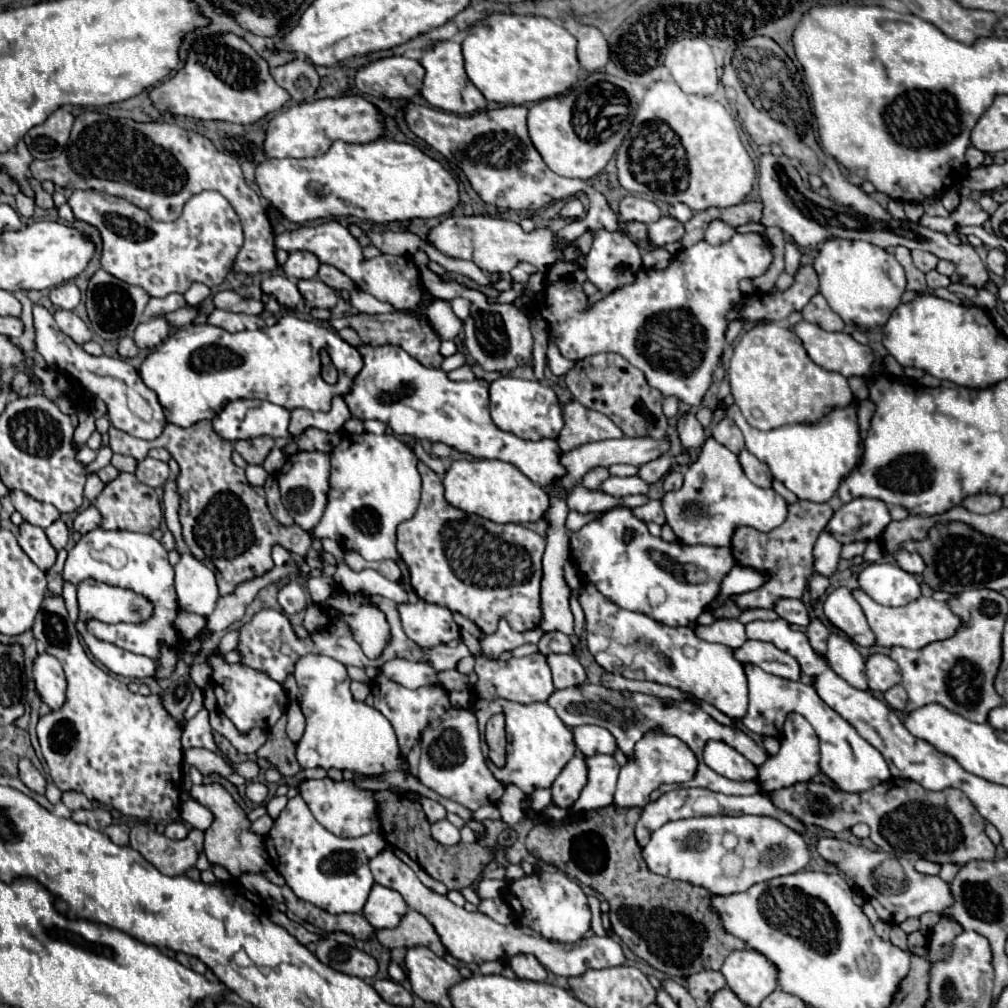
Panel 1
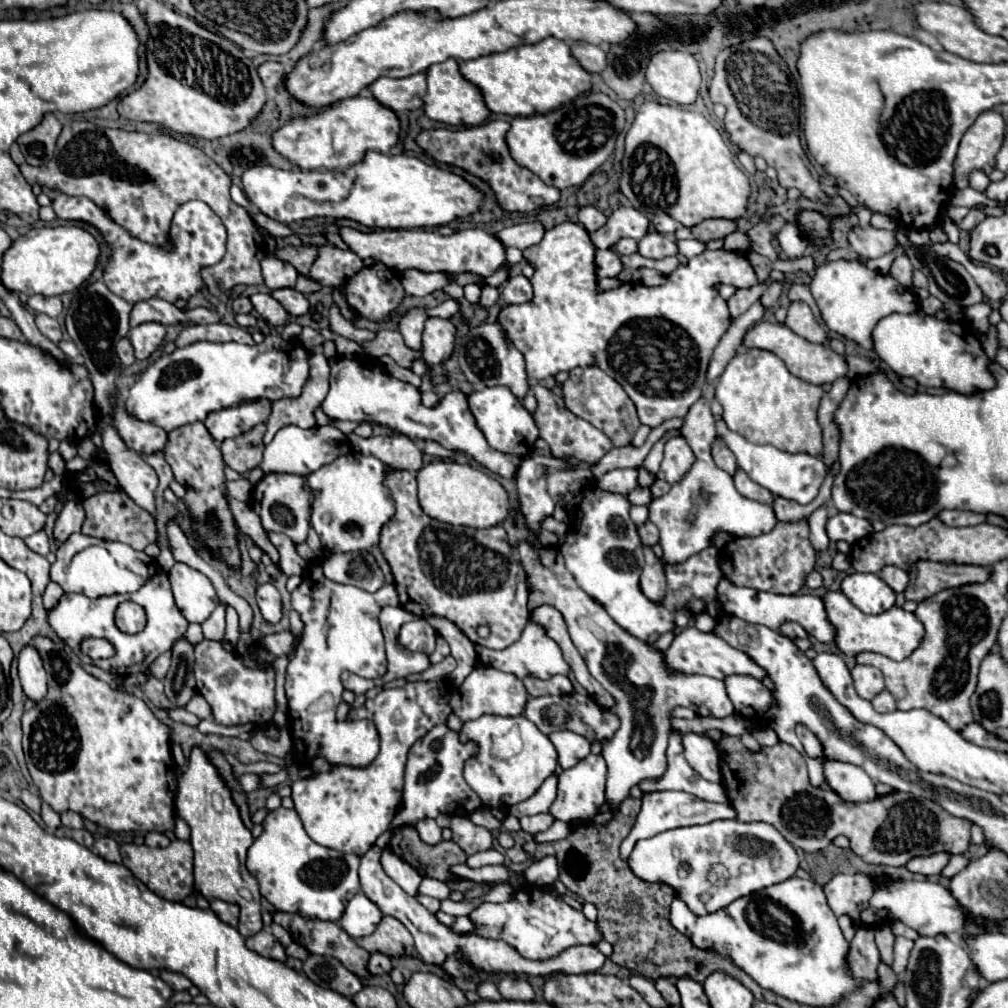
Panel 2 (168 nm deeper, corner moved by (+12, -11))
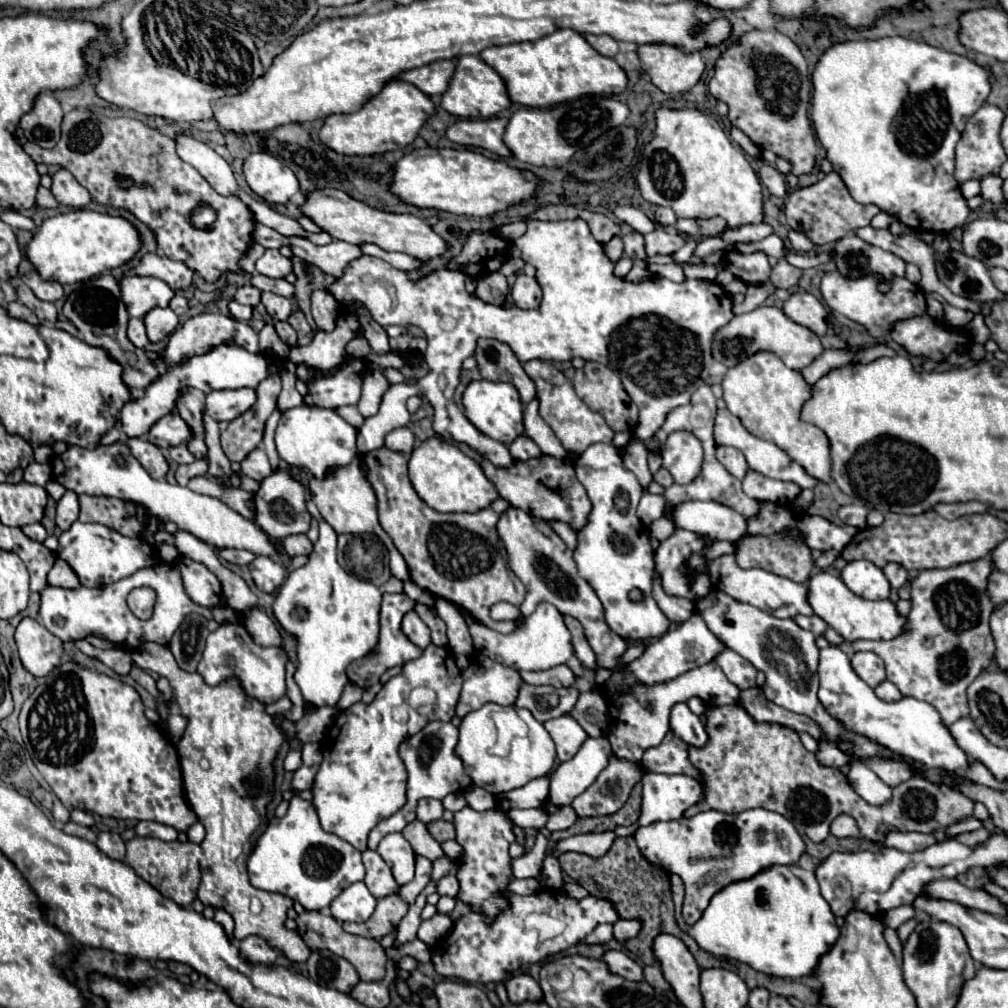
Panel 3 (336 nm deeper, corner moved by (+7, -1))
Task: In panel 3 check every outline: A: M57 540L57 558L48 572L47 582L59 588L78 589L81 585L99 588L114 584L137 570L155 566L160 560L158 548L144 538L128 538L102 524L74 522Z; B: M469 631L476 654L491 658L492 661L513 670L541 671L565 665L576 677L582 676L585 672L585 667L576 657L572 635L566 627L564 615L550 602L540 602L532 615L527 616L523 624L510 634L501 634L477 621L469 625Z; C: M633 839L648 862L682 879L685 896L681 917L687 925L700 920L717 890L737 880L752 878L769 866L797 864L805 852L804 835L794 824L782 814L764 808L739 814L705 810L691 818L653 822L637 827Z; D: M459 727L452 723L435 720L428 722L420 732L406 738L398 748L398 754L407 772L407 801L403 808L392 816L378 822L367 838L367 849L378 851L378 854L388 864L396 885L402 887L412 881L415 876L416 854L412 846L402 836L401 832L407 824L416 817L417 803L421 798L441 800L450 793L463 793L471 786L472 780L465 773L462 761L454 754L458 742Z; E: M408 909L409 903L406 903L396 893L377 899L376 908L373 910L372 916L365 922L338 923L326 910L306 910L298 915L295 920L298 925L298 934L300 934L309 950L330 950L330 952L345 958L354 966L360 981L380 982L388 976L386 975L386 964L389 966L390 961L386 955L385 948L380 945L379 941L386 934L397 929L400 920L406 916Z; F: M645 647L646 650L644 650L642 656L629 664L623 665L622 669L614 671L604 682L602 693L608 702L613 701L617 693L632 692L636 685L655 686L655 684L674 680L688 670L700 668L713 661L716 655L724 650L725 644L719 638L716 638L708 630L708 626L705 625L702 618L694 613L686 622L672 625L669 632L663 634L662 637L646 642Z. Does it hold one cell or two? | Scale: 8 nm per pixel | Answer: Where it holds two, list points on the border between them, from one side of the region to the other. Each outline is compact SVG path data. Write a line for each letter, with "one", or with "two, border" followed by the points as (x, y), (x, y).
A: two, border (57, 557), (61, 557), (69, 565), (81, 584)
B: one
C: one
D: two, border (400, 833), (397, 831), (388, 833), (377, 844), (377, 850)
E: two, border (341, 923), (341, 926), (350, 933), (379, 940)
F: one

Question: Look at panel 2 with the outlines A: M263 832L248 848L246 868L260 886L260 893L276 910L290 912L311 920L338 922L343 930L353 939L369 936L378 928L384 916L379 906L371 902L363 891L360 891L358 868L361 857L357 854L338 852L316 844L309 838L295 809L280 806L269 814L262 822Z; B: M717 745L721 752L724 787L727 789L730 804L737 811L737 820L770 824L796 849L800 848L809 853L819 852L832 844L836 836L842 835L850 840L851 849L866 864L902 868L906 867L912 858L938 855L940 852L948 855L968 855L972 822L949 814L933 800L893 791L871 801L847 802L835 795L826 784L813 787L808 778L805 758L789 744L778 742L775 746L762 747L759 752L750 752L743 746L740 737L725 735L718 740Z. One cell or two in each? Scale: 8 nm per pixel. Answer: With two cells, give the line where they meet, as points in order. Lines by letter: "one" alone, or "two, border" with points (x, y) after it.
A: two, border (359, 890), (346, 903), (338, 921)
B: one

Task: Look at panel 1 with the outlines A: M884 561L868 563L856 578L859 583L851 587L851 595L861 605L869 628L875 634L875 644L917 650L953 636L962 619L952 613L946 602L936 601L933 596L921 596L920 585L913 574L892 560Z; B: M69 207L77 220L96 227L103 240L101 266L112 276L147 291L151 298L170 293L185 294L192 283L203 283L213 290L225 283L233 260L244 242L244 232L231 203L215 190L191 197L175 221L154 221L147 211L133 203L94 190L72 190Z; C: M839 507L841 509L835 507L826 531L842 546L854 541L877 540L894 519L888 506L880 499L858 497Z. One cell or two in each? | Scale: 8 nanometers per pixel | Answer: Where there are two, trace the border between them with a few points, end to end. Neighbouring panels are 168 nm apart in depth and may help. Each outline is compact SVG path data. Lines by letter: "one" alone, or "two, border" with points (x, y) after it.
A: two, border (856, 586), (860, 587), (875, 601), (888, 606), (899, 606), (920, 596)
B: one
C: one

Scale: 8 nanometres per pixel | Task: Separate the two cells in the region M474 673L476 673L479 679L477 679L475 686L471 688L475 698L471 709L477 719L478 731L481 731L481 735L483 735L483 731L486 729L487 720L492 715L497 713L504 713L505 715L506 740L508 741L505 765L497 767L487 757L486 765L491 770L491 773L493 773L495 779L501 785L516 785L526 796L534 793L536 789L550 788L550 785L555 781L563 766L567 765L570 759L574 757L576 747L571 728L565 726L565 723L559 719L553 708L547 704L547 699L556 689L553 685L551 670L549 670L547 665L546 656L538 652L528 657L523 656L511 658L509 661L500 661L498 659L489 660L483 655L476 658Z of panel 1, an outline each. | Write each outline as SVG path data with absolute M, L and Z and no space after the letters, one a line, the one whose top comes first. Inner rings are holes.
M539 652L528 657L511 658L509 661L489 660L483 655L476 658L474 673L479 678L475 686L471 688L475 699L484 699L489 702L504 699L522 705L530 705L531 703L547 702L551 694L556 691L546 656Z
M475 699L474 705L471 709L477 719L478 731L481 731L481 735L483 735L483 731L486 729L487 720L491 718L492 715L504 713L506 740L508 741L506 746L505 765L503 767L497 767L492 763L489 757L487 757L486 765L501 785L516 785L526 796L534 793L536 789L550 788L550 785L555 781L555 778L557 778L563 769L563 766L567 765L576 753L571 728L565 726L565 723L559 719L557 713L555 713L553 708L551 708L547 702L522 705L521 703L515 703L514 701L507 701L504 699L497 699L491 702L485 701L484 699Z

